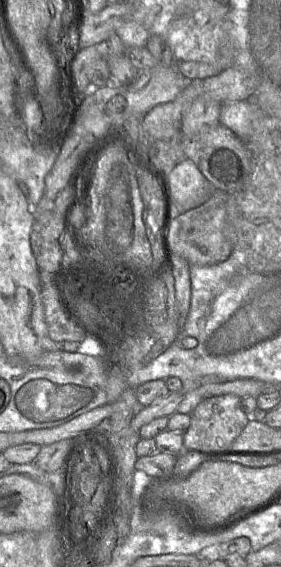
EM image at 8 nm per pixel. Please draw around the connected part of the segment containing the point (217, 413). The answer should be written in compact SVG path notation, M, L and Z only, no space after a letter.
M234 394L203 399L190 413L190 425L183 435L184 450L201 454L228 449L248 423L248 416L242 410L240 400Z

